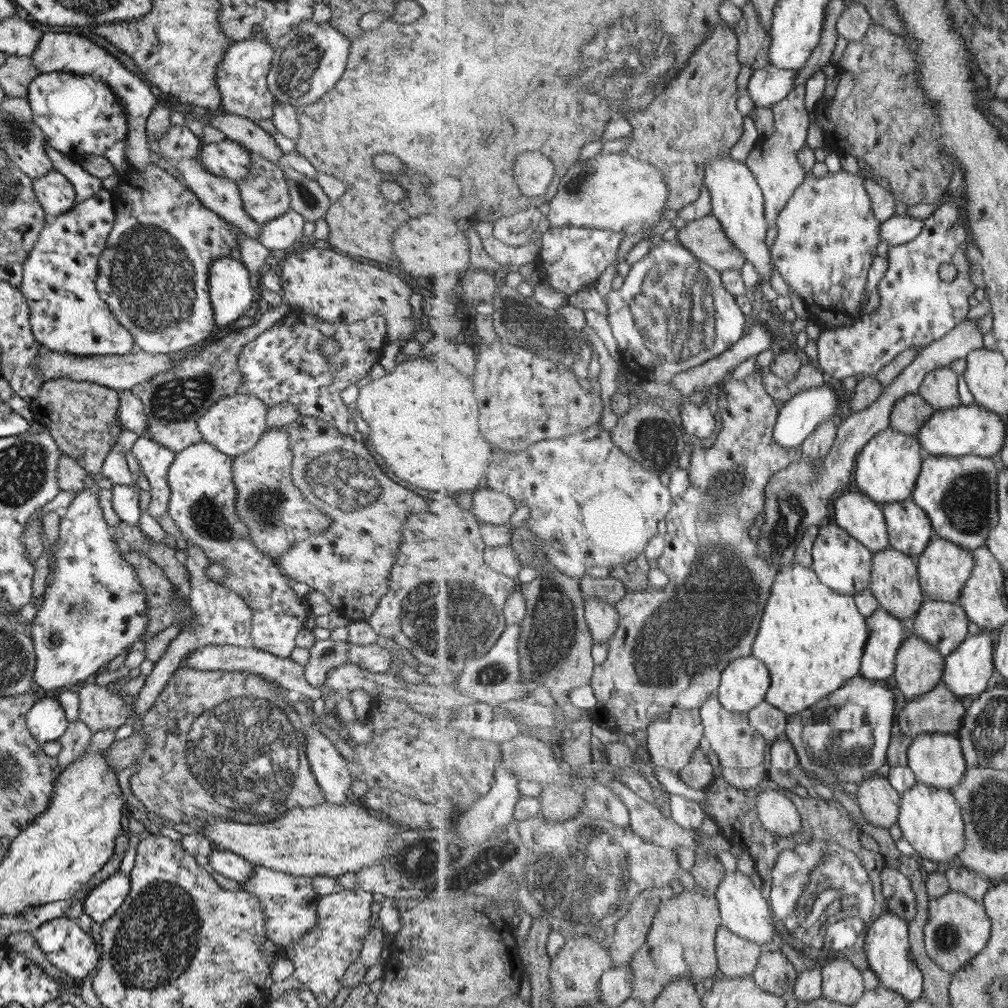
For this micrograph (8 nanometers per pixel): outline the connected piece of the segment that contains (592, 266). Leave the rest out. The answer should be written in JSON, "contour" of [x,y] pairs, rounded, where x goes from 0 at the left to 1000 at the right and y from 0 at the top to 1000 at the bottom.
{"contour":[[[549,225],[538,234],[538,245],[535,249],[539,258],[539,264],[543,269],[540,274],[544,282],[551,288],[566,294],[574,290],[579,284],[588,283],[592,276],[604,266],[606,262],[612,262],[612,250],[616,244],[619,230],[596,228],[595,226],[580,225]]]}

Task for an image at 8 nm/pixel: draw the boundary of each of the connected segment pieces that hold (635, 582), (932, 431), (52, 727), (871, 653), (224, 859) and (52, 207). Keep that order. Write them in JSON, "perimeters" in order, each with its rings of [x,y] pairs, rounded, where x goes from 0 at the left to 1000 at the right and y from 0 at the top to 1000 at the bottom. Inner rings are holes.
{"perimeters":[[[[638,548],[621,561],[604,563],[603,571],[614,573],[622,583],[621,589],[640,586],[645,583],[642,576],[642,571],[644,571],[644,553]]],[[[953,402],[938,408],[929,408],[922,420],[914,425],[910,435],[919,451],[926,452],[976,452],[990,454],[996,446],[999,423],[996,416],[976,403]]],[[[48,688],[34,696],[25,707],[24,717],[40,739],[49,734],[58,734],[67,719],[55,688]]],[[[874,601],[861,613],[862,635],[855,654],[853,670],[878,676],[887,671],[893,641],[900,635],[897,616]]],[[[209,843],[205,849],[207,864],[213,864],[215,867],[223,870],[230,875],[236,875],[239,879],[245,872],[251,871],[251,857],[245,856],[241,851],[223,843]]],[[[58,169],[33,178],[32,188],[46,215],[59,214],[73,202],[73,187]]]]}

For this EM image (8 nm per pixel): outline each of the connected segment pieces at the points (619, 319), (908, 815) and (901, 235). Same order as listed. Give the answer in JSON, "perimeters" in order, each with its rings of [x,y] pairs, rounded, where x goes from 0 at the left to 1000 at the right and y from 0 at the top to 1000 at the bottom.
{"perimeters":[[[[672,237],[660,238],[627,263],[614,288],[602,293],[603,316],[616,347],[618,363],[634,375],[652,380],[667,381],[668,375],[703,360],[706,355],[723,348],[740,331],[741,313],[735,308],[730,294],[716,281],[716,270],[706,262],[695,259],[686,247]]],[[[912,776],[905,780],[895,788],[891,817],[898,833],[909,844],[909,848],[929,857],[942,855],[945,851],[952,850],[959,838],[954,802],[942,783],[933,783]]],[[[886,213],[874,221],[874,236],[881,241],[882,246],[908,238],[917,225],[917,218],[905,216],[902,213]]]]}

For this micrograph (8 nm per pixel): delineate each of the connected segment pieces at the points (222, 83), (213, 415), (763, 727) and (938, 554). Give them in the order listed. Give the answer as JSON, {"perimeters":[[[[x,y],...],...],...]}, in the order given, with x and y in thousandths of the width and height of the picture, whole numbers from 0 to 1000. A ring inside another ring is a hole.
{"perimeters":[[[[253,33],[243,40],[227,44],[219,62],[215,64],[213,81],[219,97],[219,109],[249,120],[270,115],[271,94],[264,84],[264,73],[271,56],[271,42],[266,42],[261,33]]],[[[236,388],[214,397],[195,417],[194,425],[201,438],[207,439],[225,452],[232,453],[253,442],[257,434],[266,427],[263,423],[264,412],[263,401],[259,397]]],[[[760,694],[742,706],[744,717],[764,738],[779,731],[783,709]]],[[[929,532],[911,556],[913,578],[918,591],[924,596],[951,596],[967,562],[968,556],[963,546],[937,535],[935,532]]]]}

